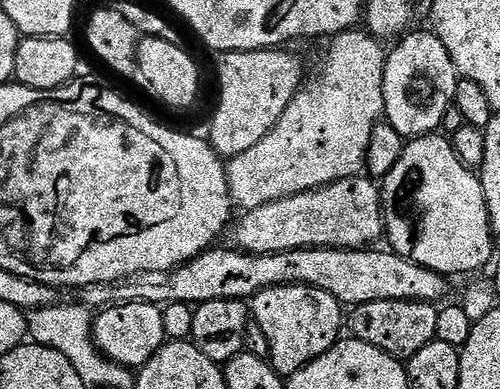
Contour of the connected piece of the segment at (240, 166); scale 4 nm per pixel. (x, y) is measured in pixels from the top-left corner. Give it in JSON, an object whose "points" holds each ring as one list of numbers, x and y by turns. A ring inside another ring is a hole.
{"points":[[360,28,335,35,331,42,320,75,301,85,276,127,254,148,227,159,228,191,241,211,365,173,370,136,384,118,386,50,381,39]]}

